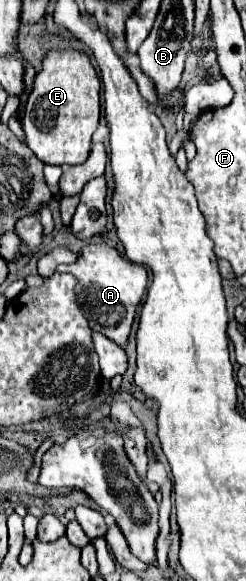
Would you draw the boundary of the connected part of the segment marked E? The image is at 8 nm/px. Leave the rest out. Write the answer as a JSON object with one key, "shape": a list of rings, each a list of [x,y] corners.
{"shape":[[[48,51],[42,71],[34,79],[34,89],[26,103],[22,129],[26,145],[48,165],[80,165],[88,159],[90,139],[100,119],[100,79],[90,59],[82,51]]]}

